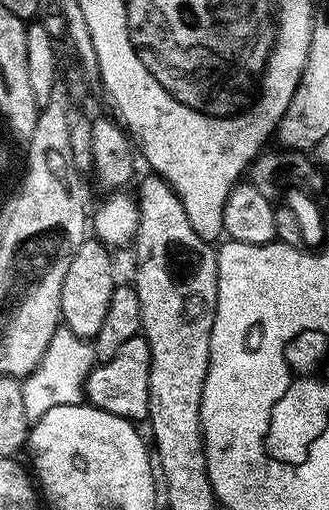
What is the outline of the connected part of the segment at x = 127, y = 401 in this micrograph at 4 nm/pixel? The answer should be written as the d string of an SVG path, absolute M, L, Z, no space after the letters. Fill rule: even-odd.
M144 335L127 339L115 359L97 363L84 385L84 400L97 409L111 415L119 415L128 421L141 423L149 415L149 384L151 383L151 349Z

